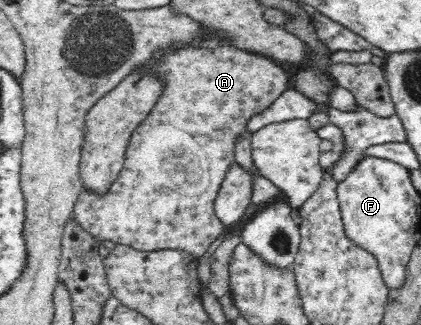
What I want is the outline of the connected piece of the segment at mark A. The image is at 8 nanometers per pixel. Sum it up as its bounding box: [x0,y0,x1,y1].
[73,43,287,257]

